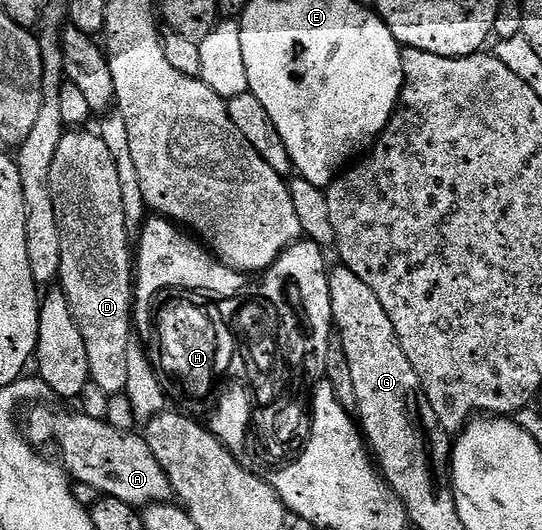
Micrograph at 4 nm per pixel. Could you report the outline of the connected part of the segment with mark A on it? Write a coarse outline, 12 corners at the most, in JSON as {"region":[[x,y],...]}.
{"region":[[33,404],[22,432],[53,441],[73,482],[137,507],[173,500],[139,432]]}

